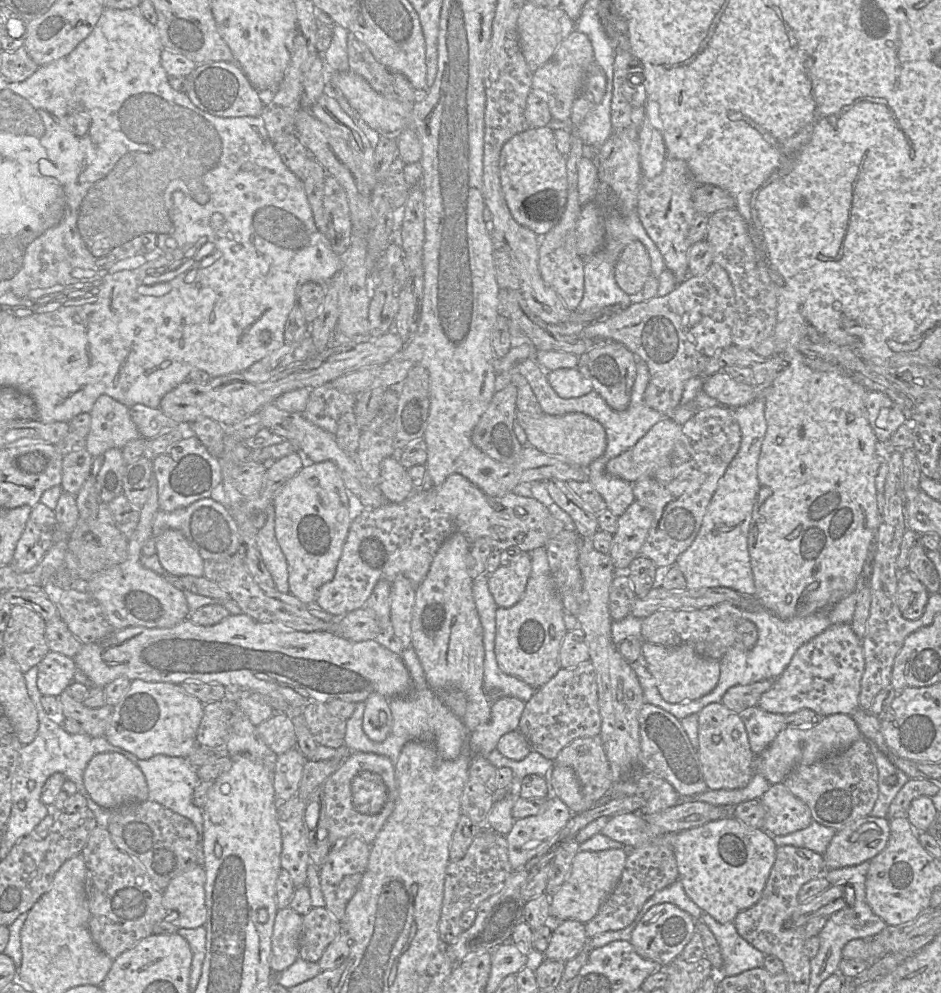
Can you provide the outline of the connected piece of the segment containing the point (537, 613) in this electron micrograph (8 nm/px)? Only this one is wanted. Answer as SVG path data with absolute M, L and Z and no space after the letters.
M545 548L530 553L531 573L521 600L510 608L496 610L494 652L499 668L534 689L546 684L562 669L559 653L567 632L564 608L556 592Z

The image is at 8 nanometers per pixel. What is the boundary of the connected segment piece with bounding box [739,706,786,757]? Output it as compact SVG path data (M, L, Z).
M750 707L739 713L745 726L751 751L758 757L785 727L786 715Z

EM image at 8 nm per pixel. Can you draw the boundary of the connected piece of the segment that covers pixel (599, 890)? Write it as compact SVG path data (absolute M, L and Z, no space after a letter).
M625 849L578 851L565 882L557 892L549 895L551 920L548 924L560 923L566 920L576 920L586 924L592 920L598 913L602 903L617 886L628 854L629 852Z

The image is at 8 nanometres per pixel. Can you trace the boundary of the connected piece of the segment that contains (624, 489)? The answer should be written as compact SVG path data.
M606 458L592 462L587 468L588 479L605 500L607 509L619 517L635 501L634 484L607 474L606 463Z

